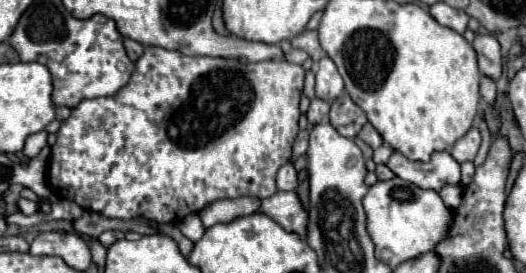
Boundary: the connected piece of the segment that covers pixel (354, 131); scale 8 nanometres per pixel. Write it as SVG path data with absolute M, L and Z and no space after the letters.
M344 93L344 95L340 95L340 97L332 103L332 107L330 107L330 123L332 123L332 127L334 127L340 135L354 139L354 137L360 133L362 125L366 123L366 115L364 115L364 111L350 99L350 95Z

